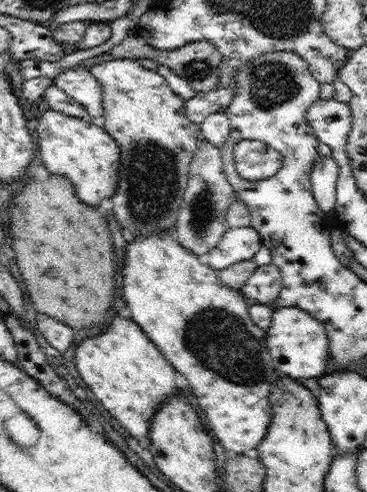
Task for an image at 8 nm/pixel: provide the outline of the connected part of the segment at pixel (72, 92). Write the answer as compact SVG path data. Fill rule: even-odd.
M84 66L68 68L54 78L54 85L80 103L90 118L103 116L102 85Z

